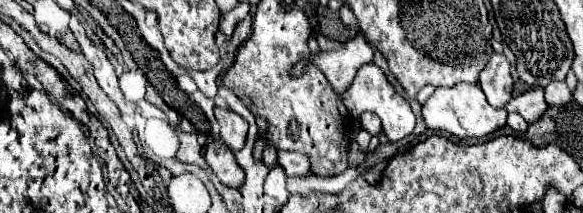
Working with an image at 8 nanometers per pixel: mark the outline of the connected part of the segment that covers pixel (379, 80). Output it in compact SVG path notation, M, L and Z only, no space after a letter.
M366 63L358 69L352 85L344 91L342 95L342 101L346 105L346 109L358 117L360 113L364 111L372 111L376 113L380 119L382 119L382 131L384 135L388 137L390 143L396 143L404 137L408 137L412 131L414 131L414 125L416 125L416 117L408 105L408 101L404 97L394 97L396 95L396 89L392 87L392 83L386 79L386 75L374 65L374 63Z

